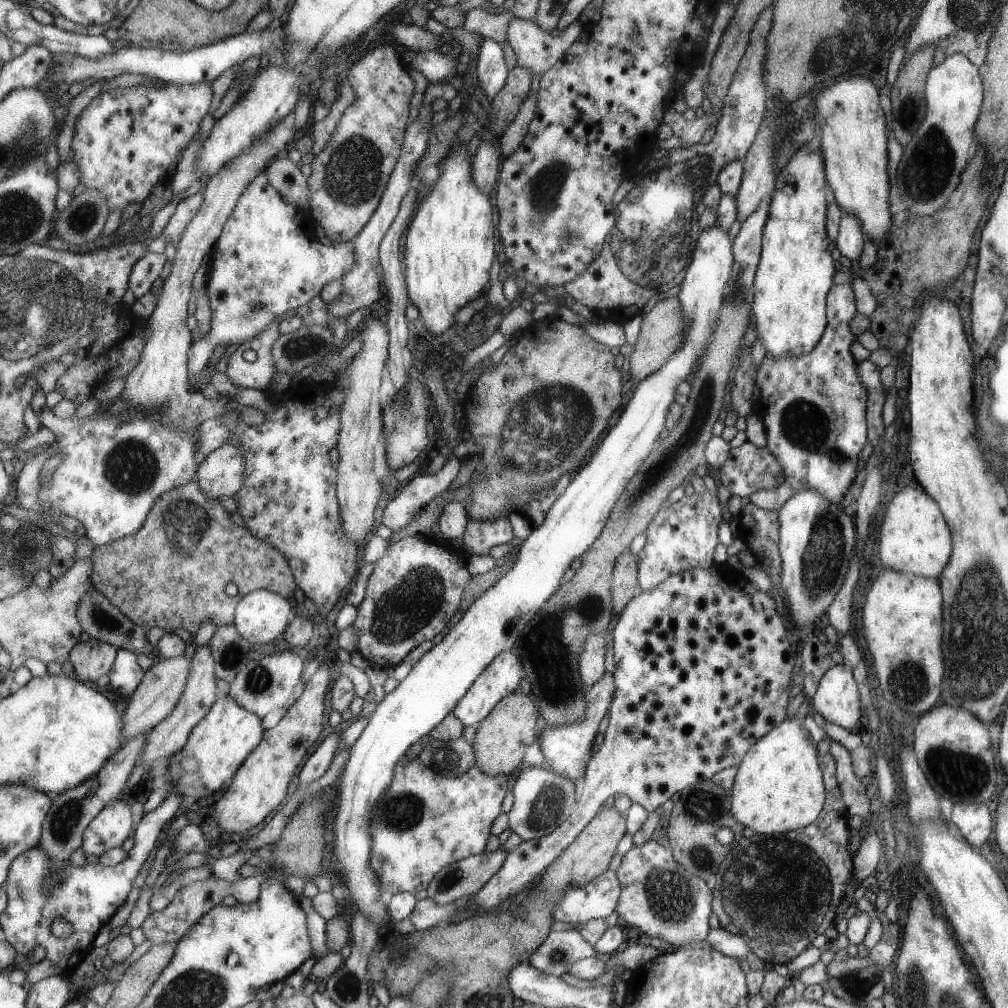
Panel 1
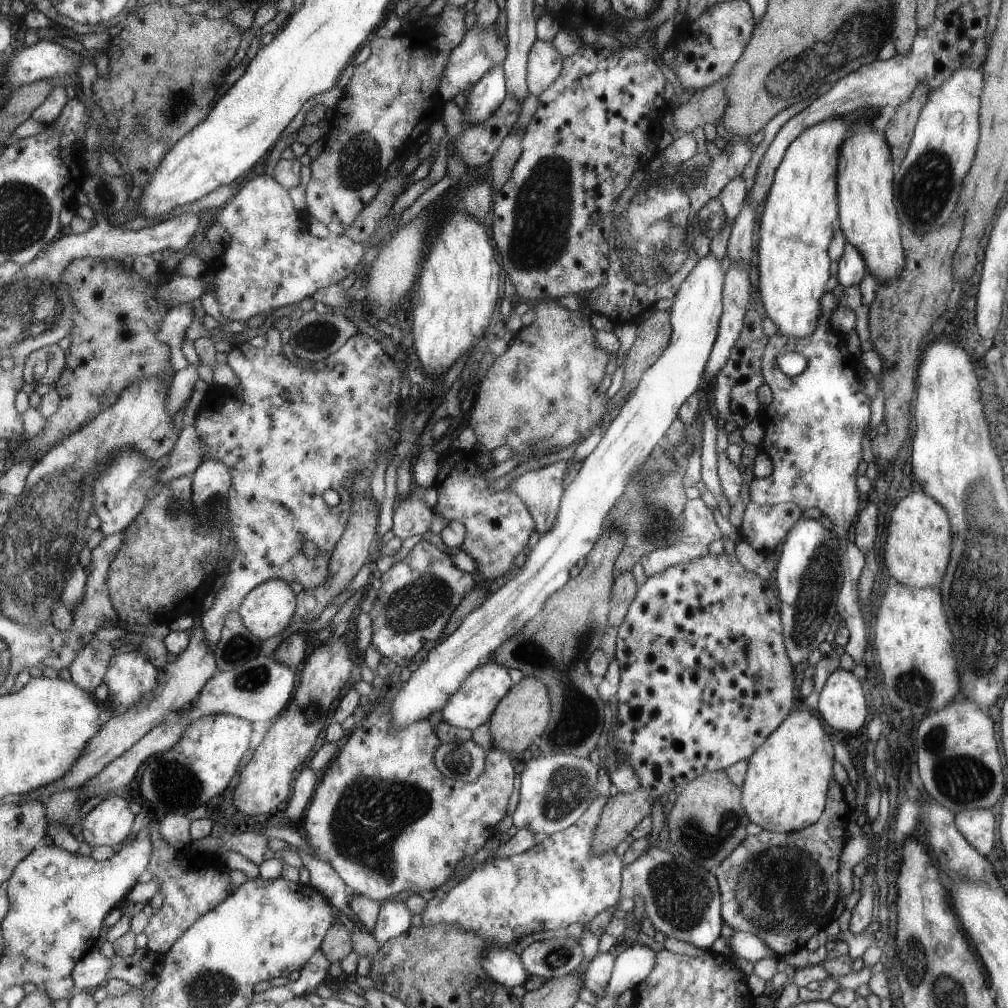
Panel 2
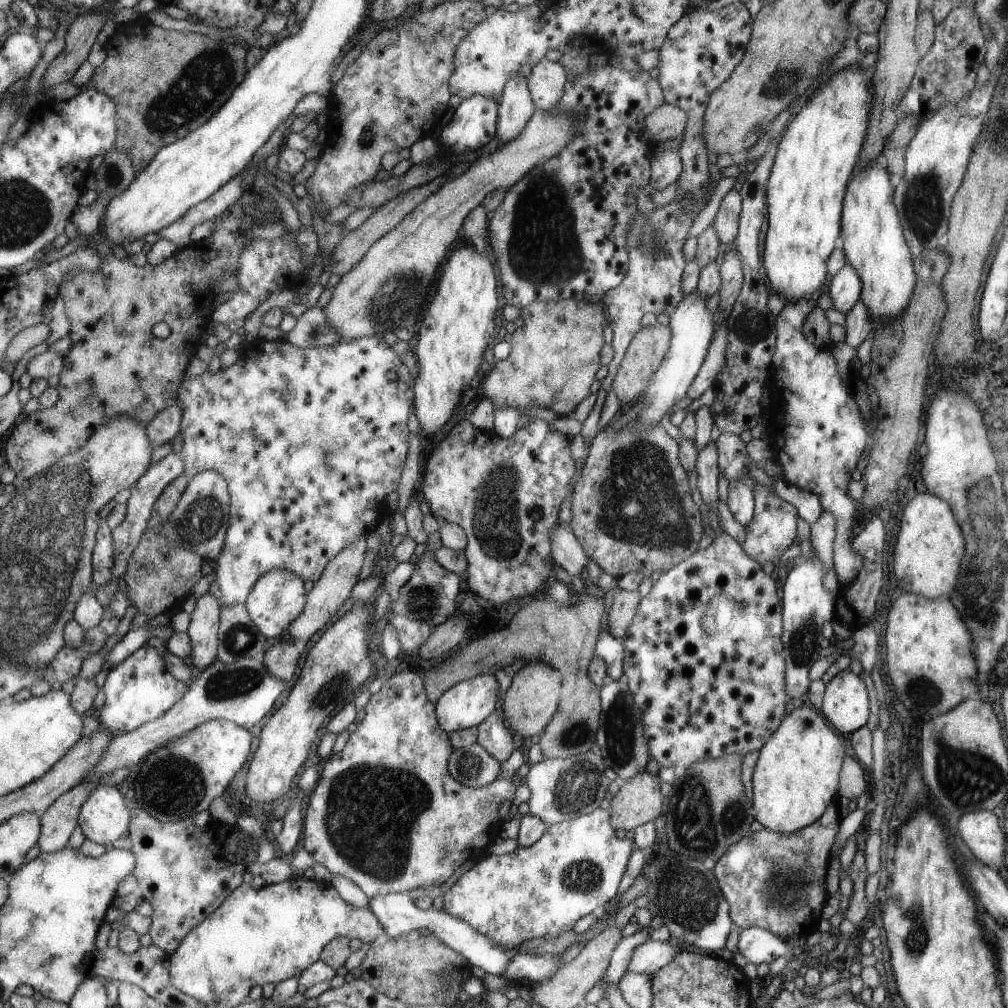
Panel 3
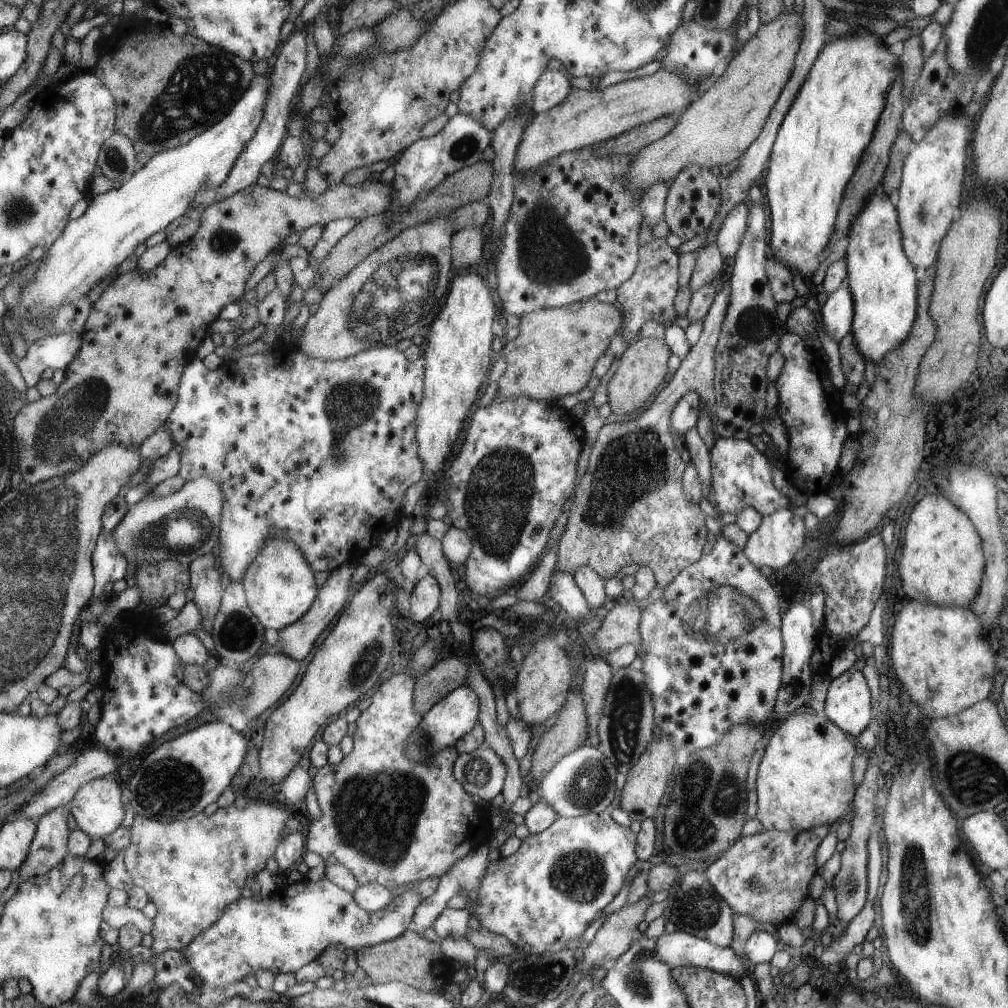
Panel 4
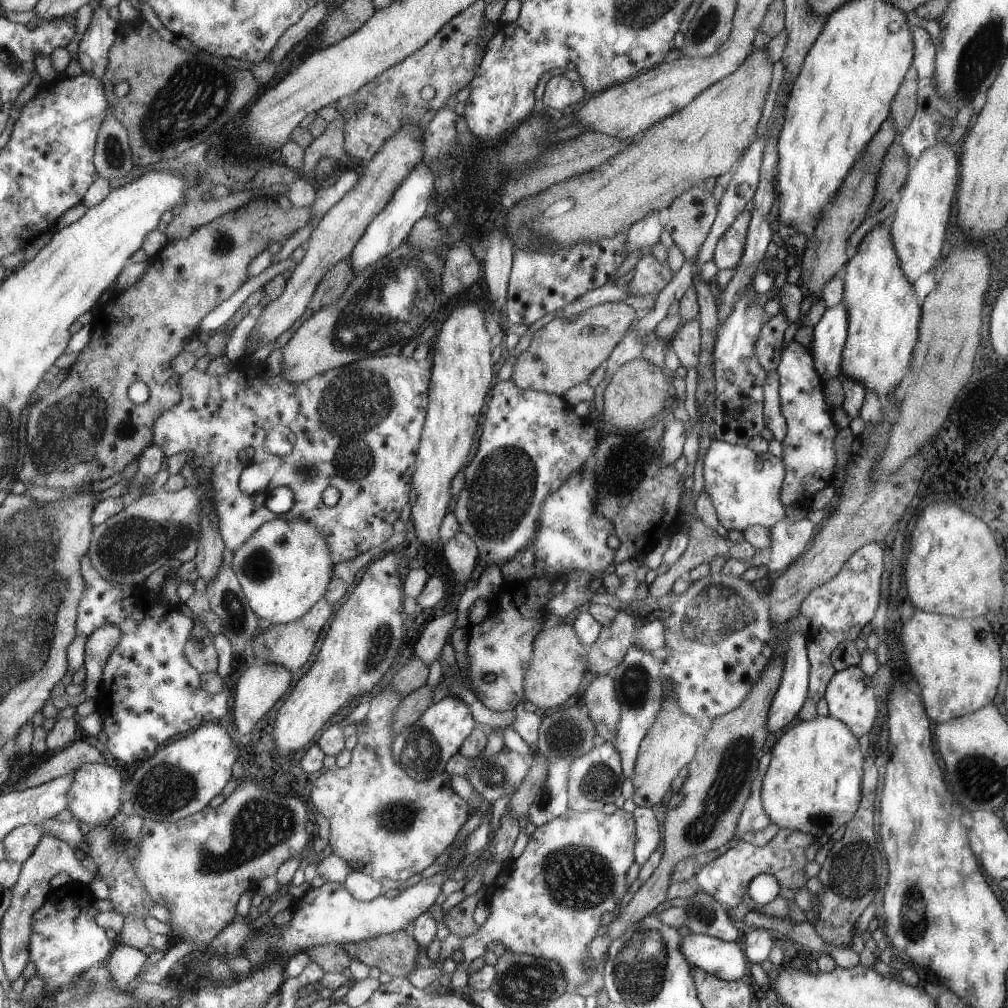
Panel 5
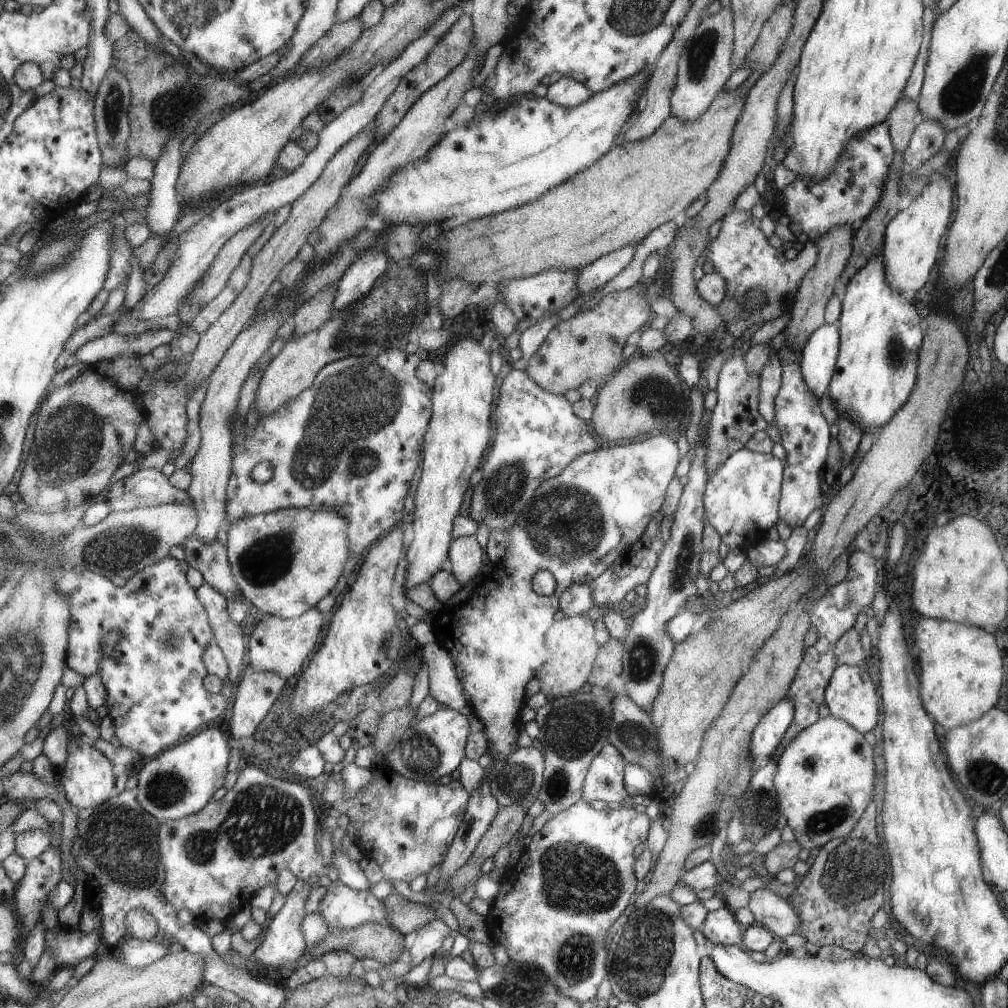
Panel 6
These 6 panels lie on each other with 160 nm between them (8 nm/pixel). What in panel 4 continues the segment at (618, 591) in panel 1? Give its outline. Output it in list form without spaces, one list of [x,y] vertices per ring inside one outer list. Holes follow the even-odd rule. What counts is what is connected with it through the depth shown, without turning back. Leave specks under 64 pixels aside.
[[[630,601],[626,605],[609,603],[602,612],[602,621],[592,637],[602,653],[614,651],[627,643],[639,648],[639,621],[640,612]]]

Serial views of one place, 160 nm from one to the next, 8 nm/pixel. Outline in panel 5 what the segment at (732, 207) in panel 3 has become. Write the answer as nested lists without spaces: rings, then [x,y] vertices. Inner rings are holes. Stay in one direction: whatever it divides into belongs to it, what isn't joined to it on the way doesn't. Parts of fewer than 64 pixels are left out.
[[[741,211],[716,242],[712,259],[718,270],[737,266],[745,248],[749,224],[750,212]]]

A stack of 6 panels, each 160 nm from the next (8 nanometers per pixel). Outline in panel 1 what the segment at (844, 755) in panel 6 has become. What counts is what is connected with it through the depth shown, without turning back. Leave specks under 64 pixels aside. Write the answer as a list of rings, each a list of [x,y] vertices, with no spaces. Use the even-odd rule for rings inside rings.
[[[793,715],[771,729],[738,764],[730,791],[730,810],[734,818],[759,835],[798,831],[810,825],[825,804],[817,750],[811,746],[809,732]]]

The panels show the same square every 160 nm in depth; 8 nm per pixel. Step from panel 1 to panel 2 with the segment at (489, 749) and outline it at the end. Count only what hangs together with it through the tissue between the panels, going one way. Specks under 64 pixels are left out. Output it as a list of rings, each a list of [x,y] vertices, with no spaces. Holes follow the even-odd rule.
[[[534,676],[524,678],[506,692],[489,718],[489,734],[492,748],[517,754],[531,744],[546,728],[551,714],[551,702],[548,688]]]

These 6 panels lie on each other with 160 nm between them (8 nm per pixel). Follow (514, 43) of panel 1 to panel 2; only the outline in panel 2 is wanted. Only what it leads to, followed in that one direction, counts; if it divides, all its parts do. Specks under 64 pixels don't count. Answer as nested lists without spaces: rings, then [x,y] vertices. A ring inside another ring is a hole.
[[[535,39],[526,60],[526,85],[536,98],[559,76],[562,56],[550,42]]]

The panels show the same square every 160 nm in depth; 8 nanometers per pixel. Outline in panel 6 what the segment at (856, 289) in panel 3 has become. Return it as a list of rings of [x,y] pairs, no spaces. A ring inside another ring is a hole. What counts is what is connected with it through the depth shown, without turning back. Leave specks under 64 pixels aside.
[[[839,321],[831,324],[825,323],[815,331],[806,342],[800,356],[803,382],[815,397],[821,396],[830,384],[829,378],[834,376],[834,364],[838,356],[838,346],[840,343]]]

